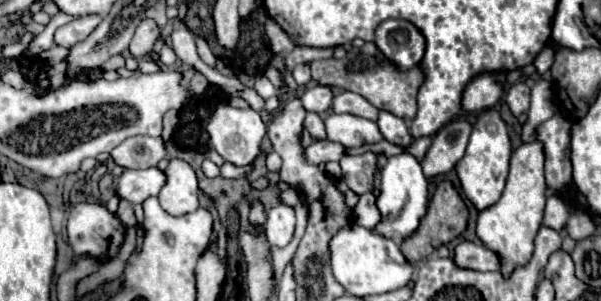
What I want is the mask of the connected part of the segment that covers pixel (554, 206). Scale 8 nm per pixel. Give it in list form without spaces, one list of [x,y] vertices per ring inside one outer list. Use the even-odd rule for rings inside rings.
[[[557,196],[547,198],[547,208],[545,208],[543,224],[553,228],[553,230],[561,230],[567,224],[567,218],[569,218],[569,212],[567,212],[565,204]]]

